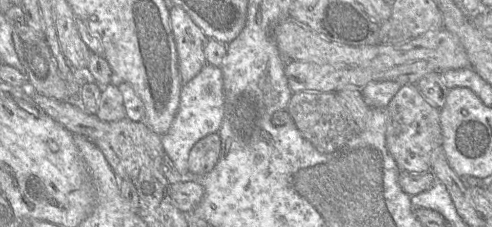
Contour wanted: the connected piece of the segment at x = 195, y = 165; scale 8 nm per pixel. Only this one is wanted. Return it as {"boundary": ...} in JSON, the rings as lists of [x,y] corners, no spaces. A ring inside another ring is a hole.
{"boundary":[[[211,133],[197,141],[189,152],[188,170],[191,174],[204,175],[217,164],[221,153],[221,138]]]}

